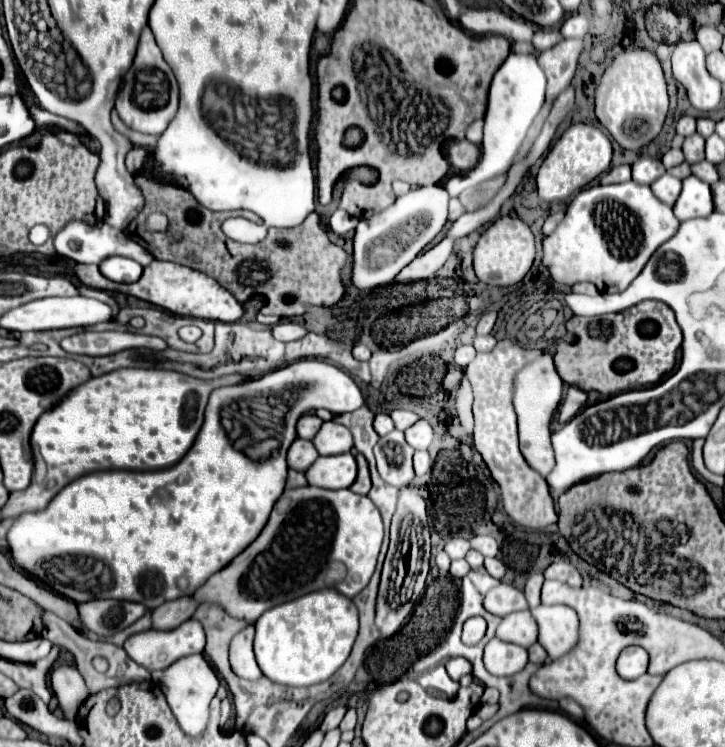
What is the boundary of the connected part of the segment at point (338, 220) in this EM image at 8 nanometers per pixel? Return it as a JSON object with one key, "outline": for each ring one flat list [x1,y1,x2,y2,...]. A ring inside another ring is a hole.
{"outline":[[336,210,336,212,332,214,332,218,330,218,330,228,332,228,334,234,346,234,346,232,354,230,356,224,358,224,358,218,354,218,354,216,350,216,350,214,344,216,342,210]]}

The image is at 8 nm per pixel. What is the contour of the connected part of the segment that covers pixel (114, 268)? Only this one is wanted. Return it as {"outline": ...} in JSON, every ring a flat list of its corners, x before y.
{"outline":[[110,256,102,260,98,268,112,282,136,282,142,276,142,266,124,256]]}

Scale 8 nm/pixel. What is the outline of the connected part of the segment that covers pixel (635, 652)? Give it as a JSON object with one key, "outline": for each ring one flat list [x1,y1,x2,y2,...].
{"outline":[[628,646,618,656,616,672,624,680,636,680,648,668,648,654,640,646]]}

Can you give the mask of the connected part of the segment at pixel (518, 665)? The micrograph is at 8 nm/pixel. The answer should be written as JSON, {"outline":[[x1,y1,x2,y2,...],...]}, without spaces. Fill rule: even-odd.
{"outline":[[492,638,484,648,484,666,494,676,514,676,528,664,528,652,516,644]]}

